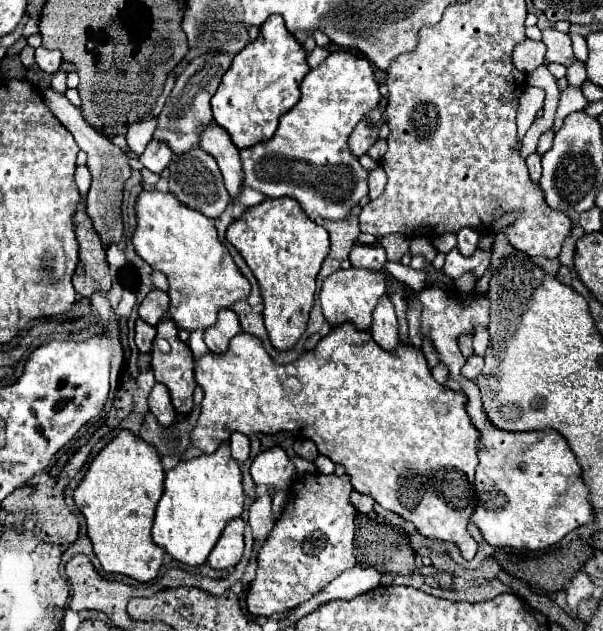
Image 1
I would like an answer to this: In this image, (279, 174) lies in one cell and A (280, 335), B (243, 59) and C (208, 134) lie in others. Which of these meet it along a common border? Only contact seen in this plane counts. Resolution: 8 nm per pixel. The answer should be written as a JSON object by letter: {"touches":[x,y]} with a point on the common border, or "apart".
{"A":{"touches":[295,200]},"B":{"touches":[280,116]},"C":{"touches":[242,167]}}

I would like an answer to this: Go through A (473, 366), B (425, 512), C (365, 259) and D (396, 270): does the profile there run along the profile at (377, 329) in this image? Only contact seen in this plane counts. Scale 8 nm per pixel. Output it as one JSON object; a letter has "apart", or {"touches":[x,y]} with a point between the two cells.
{"A":"apart","B":{"touches":[381,346]},"C":"apart","D":"apart"}

